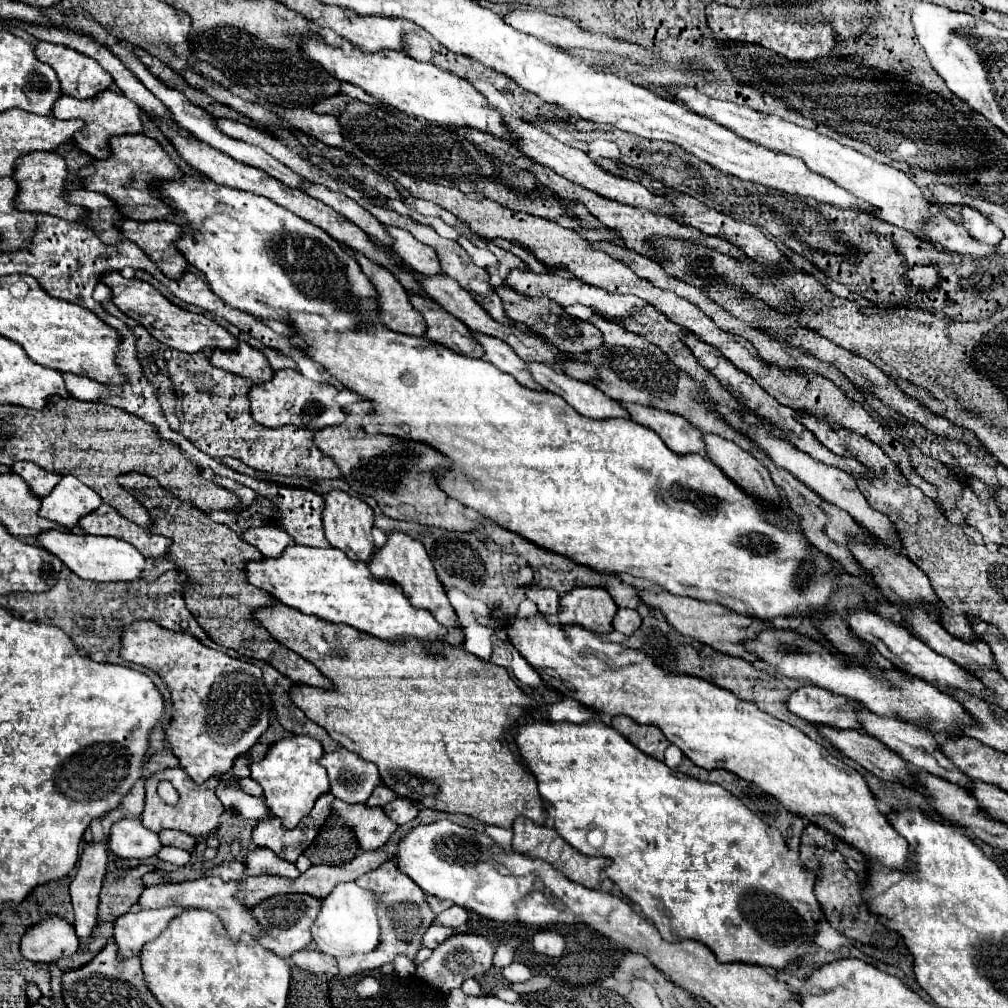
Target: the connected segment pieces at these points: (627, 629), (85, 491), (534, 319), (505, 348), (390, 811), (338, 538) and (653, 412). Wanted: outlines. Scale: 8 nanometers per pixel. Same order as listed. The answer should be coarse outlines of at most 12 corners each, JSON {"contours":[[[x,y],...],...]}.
{"contours":[[[619,608],[613,628],[631,636],[641,626],[637,610]],[[65,474],[43,498],[41,516],[73,528],[103,500]],[[497,286],[505,314],[565,354],[603,344],[593,324],[549,298]],[[471,334],[483,346],[485,362],[515,376],[519,384],[541,390],[523,360],[499,338]],[[395,798],[383,806],[395,824],[417,816],[417,806],[409,798]],[[329,490],[323,528],[329,544],[353,560],[373,552],[373,510]],[[621,402],[633,422],[655,430],[673,452],[705,456],[687,418]]]}

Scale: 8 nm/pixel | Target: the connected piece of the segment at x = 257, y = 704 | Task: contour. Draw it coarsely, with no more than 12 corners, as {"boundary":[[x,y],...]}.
{"boundary":[[137,620],[121,658],[173,698],[165,730],[193,782],[269,728],[255,664]]}

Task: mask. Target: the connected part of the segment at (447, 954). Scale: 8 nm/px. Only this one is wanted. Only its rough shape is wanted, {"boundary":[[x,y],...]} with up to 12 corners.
{"boundary":[[481,934],[445,938],[417,976],[439,992],[491,968]]}

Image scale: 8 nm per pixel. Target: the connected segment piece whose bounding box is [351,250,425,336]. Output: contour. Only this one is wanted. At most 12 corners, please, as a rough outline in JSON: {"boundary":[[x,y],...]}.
{"boundary":[[357,250],[351,252],[381,296],[385,326],[425,334],[425,320],[409,304],[395,274]]}

